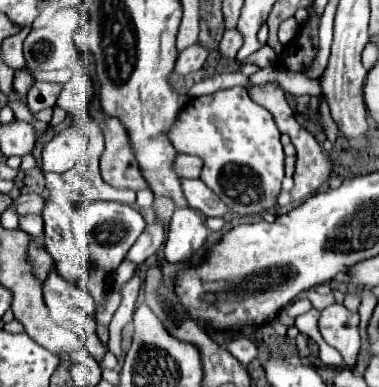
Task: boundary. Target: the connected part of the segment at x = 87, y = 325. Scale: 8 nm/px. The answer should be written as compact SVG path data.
M50 271L50 275L46 277L44 285L42 285L42 291L44 291L44 303L48 307L48 313L50 313L50 319L54 323L58 323L60 327L66 327L70 329L74 335L78 335L84 343L86 343L86 349L88 353L100 361L106 353L106 347L100 343L98 335L96 335L96 321L94 321L94 301L92 297L82 289L82 287L76 287L76 283L70 283L62 277L58 277L56 271Z

